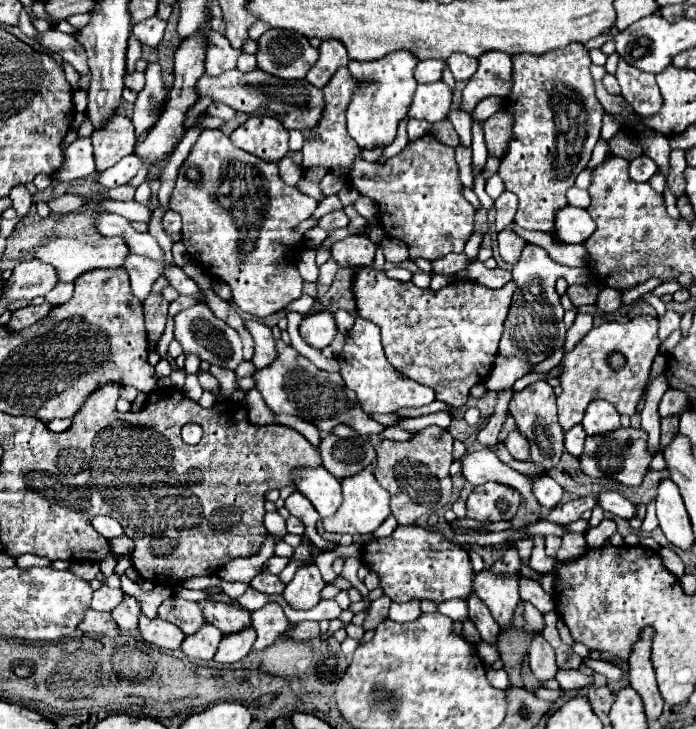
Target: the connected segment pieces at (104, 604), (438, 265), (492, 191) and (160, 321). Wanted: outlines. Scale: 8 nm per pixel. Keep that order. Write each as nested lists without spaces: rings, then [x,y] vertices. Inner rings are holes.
[[[102,586],[92,596],[92,608],[100,612],[112,612],[122,602],[122,598],[124,598],[122,590],[112,590],[108,586]]]
[[[448,254],[432,262],[432,272],[434,274],[444,274],[444,276],[454,276],[458,270],[462,270],[466,264],[466,254]]]
[[[496,174],[496,176],[492,176],[490,180],[488,180],[488,184],[486,184],[486,192],[496,200],[502,192],[504,192],[506,188],[504,188],[504,182],[500,180],[500,176]]]
[[[152,292],[144,300],[144,318],[146,318],[148,338],[154,342],[154,346],[158,344],[158,340],[164,332],[166,316],[168,316],[168,300],[164,300],[164,296],[160,292]]]

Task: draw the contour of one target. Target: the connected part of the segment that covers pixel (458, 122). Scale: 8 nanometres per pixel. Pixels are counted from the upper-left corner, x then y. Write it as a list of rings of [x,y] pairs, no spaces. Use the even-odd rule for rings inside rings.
[[[454,110],[452,112],[452,124],[460,136],[460,144],[470,148],[472,146],[472,120],[468,114],[464,114],[462,110]]]

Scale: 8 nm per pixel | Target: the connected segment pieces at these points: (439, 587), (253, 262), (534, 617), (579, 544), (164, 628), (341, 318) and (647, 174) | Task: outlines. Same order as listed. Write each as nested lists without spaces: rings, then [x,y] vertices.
[[[398,526],[388,538],[374,538],[364,546],[366,566],[380,576],[380,588],[392,602],[432,600],[436,604],[452,598],[468,600],[472,594],[472,564],[462,546],[452,544],[440,532],[420,526]]]
[[[204,130],[200,134],[186,162],[180,166],[176,186],[170,194],[170,210],[182,216],[182,244],[188,256],[200,262],[212,278],[224,280],[232,288],[234,304],[256,318],[272,316],[302,296],[304,282],[294,260],[304,246],[304,234],[296,234],[294,230],[314,214],[316,206],[314,198],[282,182],[276,164],[236,148],[220,130]]]
[[[524,602],[524,620],[526,620],[526,628],[530,632],[534,632],[534,630],[540,632],[544,628],[544,616],[530,602]]]
[[[570,532],[570,534],[566,534],[562,538],[562,546],[556,552],[556,560],[558,562],[570,562],[570,560],[580,558],[584,552],[586,552],[586,540],[584,540],[584,536]]]
[[[146,616],[140,618],[140,636],[144,638],[144,642],[166,650],[180,648],[184,640],[184,632],[180,632],[180,628],[176,628],[174,624],[160,618],[148,620]]]
[[[336,310],[336,312],[334,312],[334,318],[336,318],[336,324],[338,324],[338,332],[340,332],[340,334],[350,332],[352,326],[354,326],[354,320],[356,320],[356,318],[354,318],[350,312],[346,312],[346,310]]]
[[[638,156],[636,160],[630,162],[628,174],[630,174],[632,182],[648,182],[656,170],[658,170],[658,166],[648,156]]]

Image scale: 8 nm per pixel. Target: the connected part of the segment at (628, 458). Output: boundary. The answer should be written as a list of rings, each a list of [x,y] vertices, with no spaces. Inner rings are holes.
[[[618,428],[616,432],[608,432],[604,436],[586,438],[584,456],[580,458],[582,472],[590,478],[612,478],[616,482],[622,482],[624,486],[640,486],[644,476],[650,470],[654,454],[648,448],[648,432],[634,430],[634,428]]]

